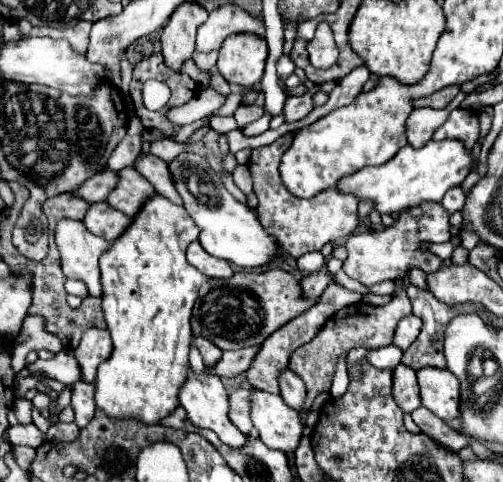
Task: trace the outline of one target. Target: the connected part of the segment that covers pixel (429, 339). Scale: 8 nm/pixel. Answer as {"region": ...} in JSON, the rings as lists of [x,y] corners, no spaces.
{"region":[[[413,285],[407,287],[407,295],[413,305],[413,315],[423,321],[423,329],[415,343],[403,353],[401,363],[419,371],[423,367],[445,367],[443,359],[443,331],[451,321],[451,307],[437,301],[429,291],[421,291]]]}

